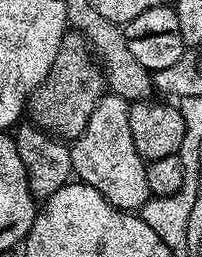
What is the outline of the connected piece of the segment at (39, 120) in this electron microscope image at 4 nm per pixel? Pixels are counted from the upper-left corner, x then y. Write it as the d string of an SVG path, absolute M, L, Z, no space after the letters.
M68 31L64 34L58 55L54 55L54 63L50 63L46 79L29 97L26 113L37 129L45 129L53 137L71 143L86 131L86 123L90 123L90 115L94 115L94 107L98 107L105 92L104 70L93 57L87 37Z

